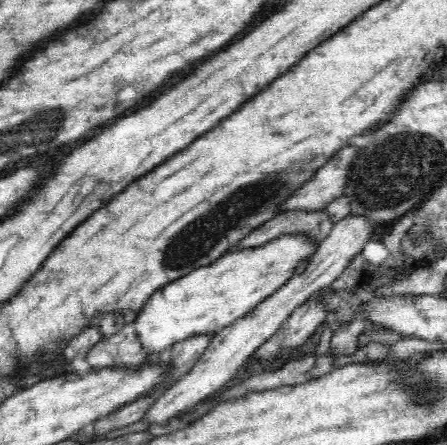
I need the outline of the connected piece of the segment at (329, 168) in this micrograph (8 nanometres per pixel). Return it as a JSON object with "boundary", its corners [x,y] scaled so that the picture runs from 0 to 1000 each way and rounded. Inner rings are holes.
{"boundary":[[[770,330],[743,357],[711,380],[707,396],[689,407],[676,425],[662,425],[644,452],[635,452],[626,476],[653,472],[714,472],[729,467],[747,447],[770,434],[770,420],[779,418],[783,375],[805,348],[805,333]]]}

